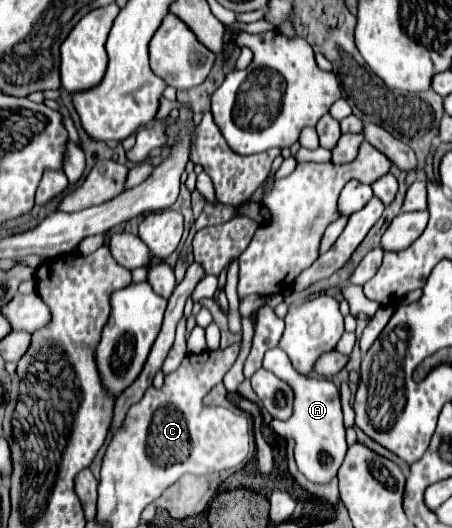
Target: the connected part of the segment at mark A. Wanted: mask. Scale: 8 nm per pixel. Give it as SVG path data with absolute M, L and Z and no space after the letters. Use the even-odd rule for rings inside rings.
M279 349L267 351L263 359L263 369L275 373L279 379L287 381L295 391L295 405L293 405L293 417L286 421L272 420L270 426L283 438L295 440L295 461L299 471L317 485L327 485L331 479L335 479L345 453L347 453L347 441L345 441L345 425L343 425L343 413L341 413L341 401L339 391L329 379L307 379L305 375L297 373L289 361L289 357Z

